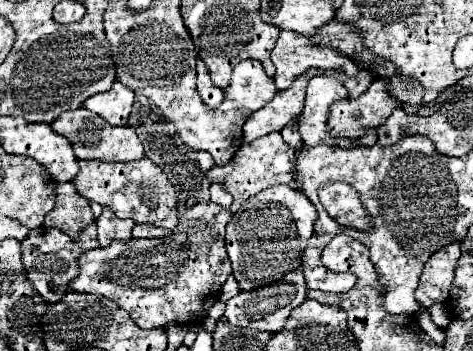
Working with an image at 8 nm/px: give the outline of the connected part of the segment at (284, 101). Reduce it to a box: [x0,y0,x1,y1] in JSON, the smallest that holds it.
[244,69,328,143]

